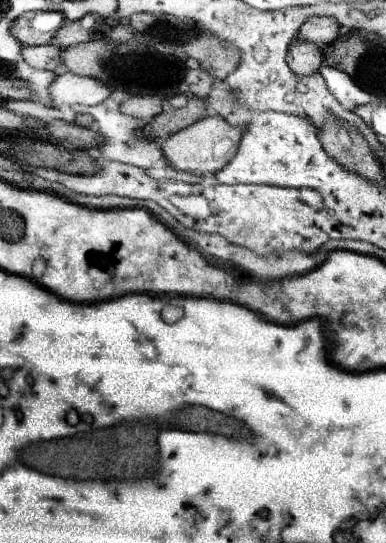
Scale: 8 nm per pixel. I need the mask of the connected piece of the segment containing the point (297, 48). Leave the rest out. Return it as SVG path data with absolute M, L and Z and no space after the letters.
M296 37L288 49L286 61L296 75L312 75L320 69L324 55L322 55L318 45L310 43L310 41L302 41Z

